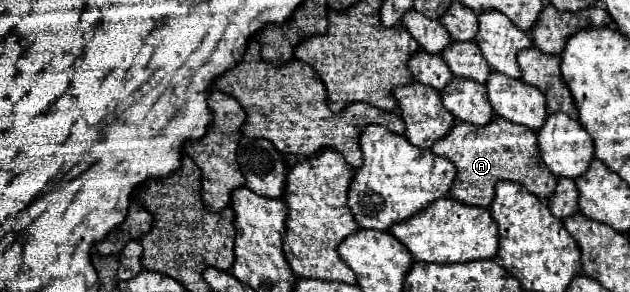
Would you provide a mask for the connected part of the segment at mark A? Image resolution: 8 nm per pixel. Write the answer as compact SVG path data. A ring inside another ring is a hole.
M494 116L486 126L454 122L450 132L432 144L432 152L456 164L456 178L448 196L462 204L484 208L490 206L494 198L494 184L498 180L518 182L540 198L550 198L556 188L556 176L550 174L550 170L546 170L544 162L538 158L534 130L512 124L500 116Z

